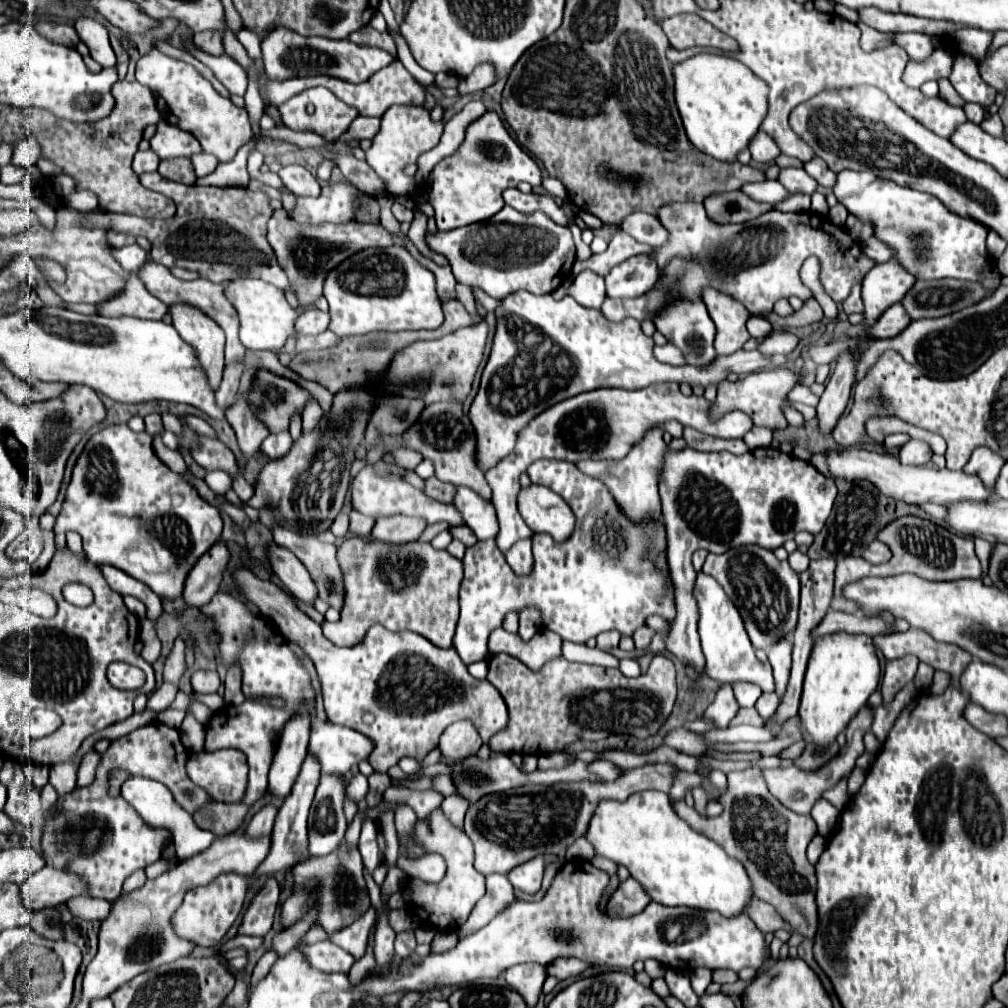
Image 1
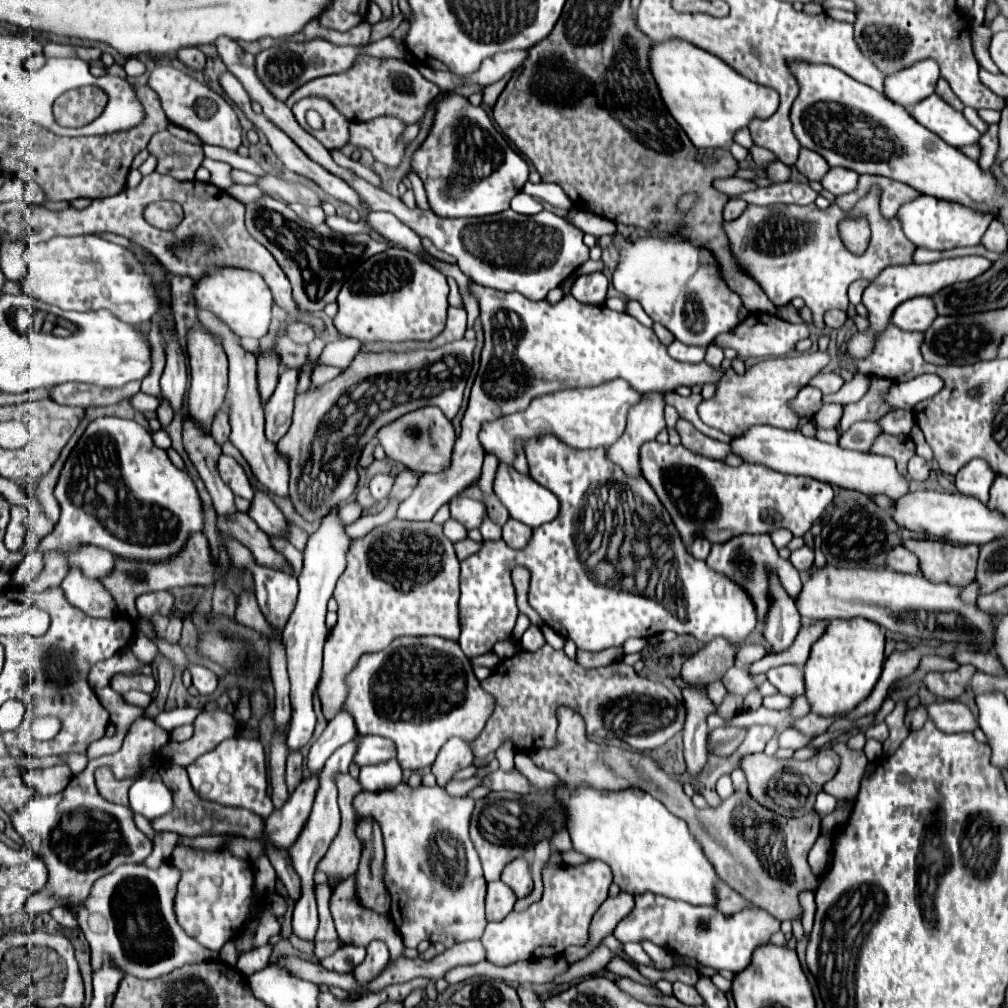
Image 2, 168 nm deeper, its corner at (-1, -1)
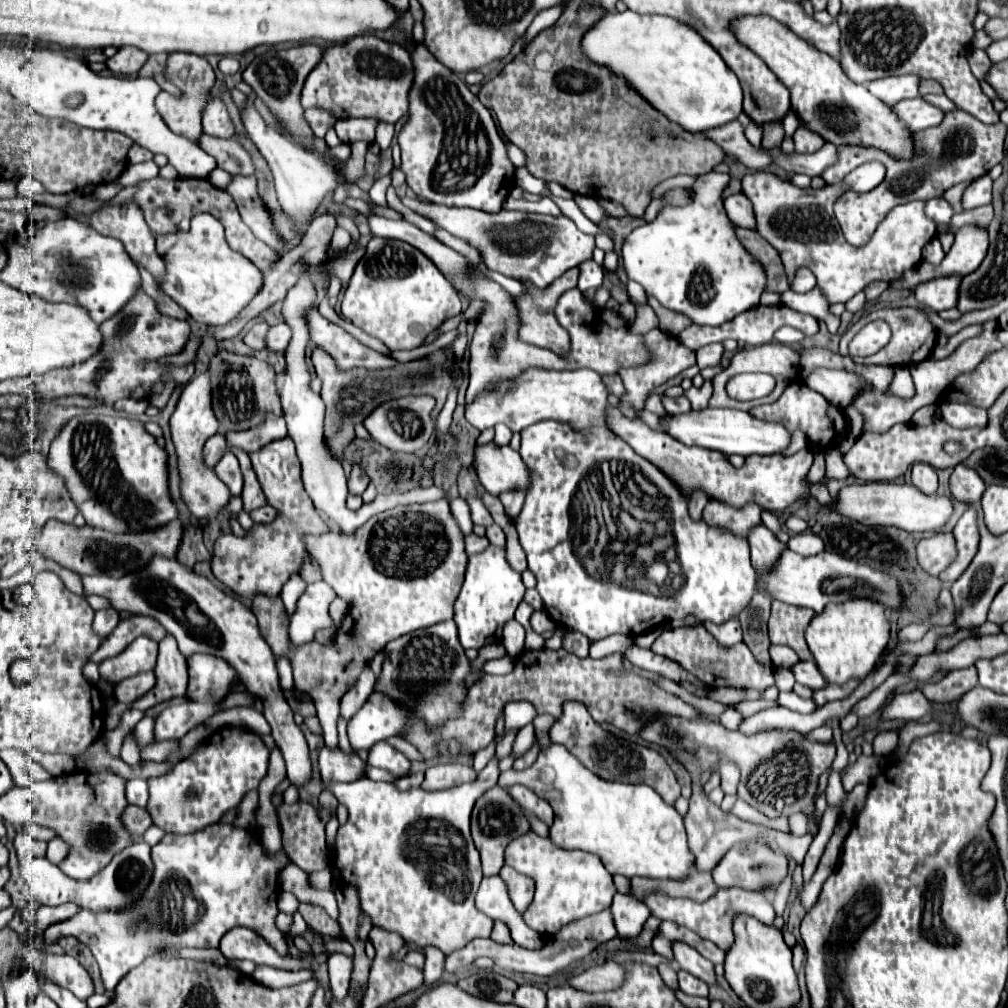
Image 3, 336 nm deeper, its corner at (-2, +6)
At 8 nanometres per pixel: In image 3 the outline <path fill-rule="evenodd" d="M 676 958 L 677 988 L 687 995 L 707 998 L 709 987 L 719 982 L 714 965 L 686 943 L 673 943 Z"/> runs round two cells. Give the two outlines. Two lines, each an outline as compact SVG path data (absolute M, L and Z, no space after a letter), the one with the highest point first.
M673 943L673 956L676 958L676 967L686 971L704 981L709 987L713 987L719 982L715 974L714 965L708 959L702 957L696 949L686 945L686 943Z
M676 969L677 972L677 988L687 995L695 995L698 997L707 998L709 995L709 985L706 985L704 981L697 979L694 975Z

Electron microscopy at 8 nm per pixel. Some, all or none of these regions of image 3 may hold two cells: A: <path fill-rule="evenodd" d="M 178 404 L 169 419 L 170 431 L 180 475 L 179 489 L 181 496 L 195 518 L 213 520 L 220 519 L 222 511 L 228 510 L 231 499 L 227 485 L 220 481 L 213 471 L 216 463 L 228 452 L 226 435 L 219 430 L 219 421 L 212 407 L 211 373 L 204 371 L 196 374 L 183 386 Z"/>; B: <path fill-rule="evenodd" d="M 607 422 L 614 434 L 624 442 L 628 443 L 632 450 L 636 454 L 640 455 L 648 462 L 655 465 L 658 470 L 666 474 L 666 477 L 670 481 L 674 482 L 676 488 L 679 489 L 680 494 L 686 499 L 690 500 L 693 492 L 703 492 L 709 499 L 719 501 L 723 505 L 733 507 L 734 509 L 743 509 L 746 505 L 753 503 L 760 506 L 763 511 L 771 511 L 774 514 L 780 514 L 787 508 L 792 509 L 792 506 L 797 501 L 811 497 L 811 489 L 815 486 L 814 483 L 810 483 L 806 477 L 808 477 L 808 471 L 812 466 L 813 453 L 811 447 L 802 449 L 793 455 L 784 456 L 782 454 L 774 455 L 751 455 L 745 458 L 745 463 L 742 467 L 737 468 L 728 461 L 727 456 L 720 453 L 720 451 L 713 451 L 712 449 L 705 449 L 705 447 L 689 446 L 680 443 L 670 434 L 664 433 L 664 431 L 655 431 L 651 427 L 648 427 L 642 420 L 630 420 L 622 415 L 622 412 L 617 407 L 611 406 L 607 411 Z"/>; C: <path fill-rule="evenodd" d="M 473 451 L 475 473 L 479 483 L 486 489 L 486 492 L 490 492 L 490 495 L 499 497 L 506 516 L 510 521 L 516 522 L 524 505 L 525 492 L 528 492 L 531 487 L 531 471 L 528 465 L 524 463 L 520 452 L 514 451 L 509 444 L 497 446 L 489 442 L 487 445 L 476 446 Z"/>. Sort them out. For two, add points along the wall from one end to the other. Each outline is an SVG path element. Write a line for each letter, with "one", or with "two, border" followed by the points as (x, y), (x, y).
A: two, border (219, 430), (212, 434), (203, 444), (203, 460), (212, 468)
B: one
C: two, border (524, 492), (521, 489), (507, 489), (499, 496)

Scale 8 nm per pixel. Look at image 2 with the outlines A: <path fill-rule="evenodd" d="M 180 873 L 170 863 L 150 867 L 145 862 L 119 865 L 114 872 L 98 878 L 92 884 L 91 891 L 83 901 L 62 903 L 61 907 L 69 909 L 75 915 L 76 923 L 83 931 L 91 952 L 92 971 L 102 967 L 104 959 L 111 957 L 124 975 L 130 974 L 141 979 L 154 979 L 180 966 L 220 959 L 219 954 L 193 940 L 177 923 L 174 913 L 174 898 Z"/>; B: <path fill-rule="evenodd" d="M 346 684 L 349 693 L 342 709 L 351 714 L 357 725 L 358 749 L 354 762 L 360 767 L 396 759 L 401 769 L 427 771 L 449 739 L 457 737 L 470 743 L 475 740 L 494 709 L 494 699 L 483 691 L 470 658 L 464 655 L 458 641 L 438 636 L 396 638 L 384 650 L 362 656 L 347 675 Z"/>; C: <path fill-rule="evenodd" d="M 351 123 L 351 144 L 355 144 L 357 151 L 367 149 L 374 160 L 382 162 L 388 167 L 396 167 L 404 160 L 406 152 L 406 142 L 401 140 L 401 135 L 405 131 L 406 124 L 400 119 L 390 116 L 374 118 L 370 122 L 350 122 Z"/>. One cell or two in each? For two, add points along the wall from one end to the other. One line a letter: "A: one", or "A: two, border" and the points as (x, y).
A: one
B: two, border (358, 735), (375, 734), (390, 739), (395, 746), (396, 758)
C: one

